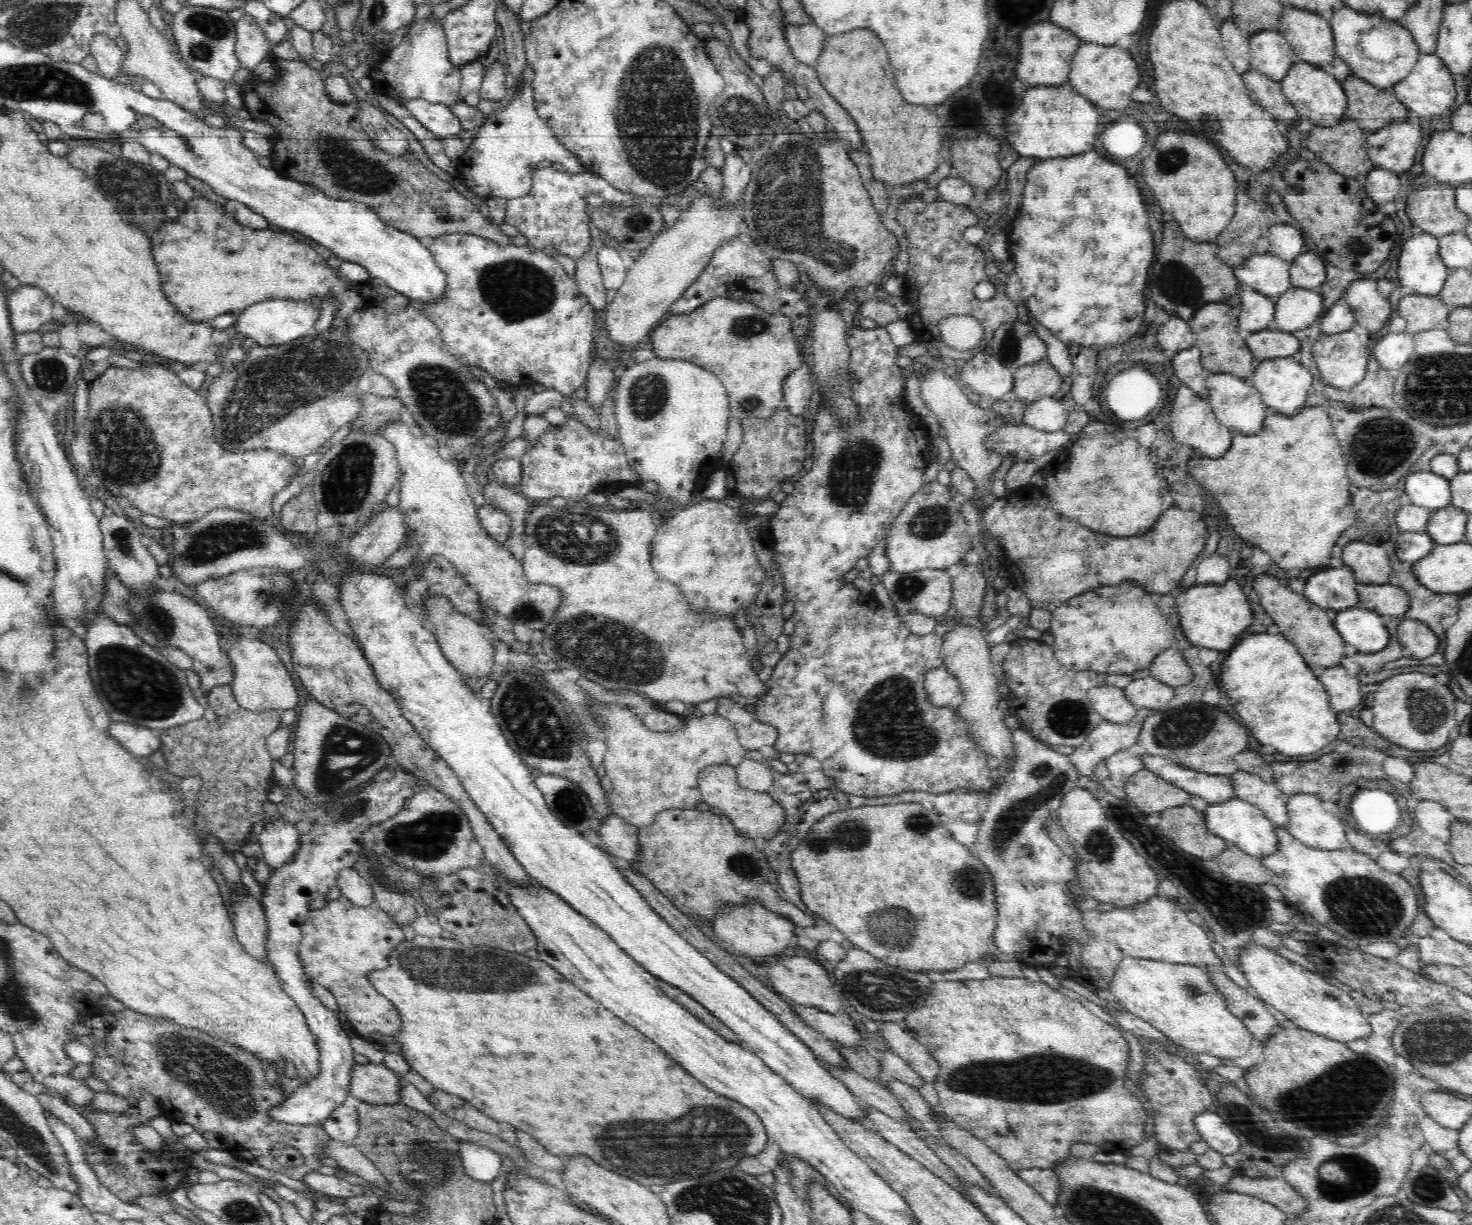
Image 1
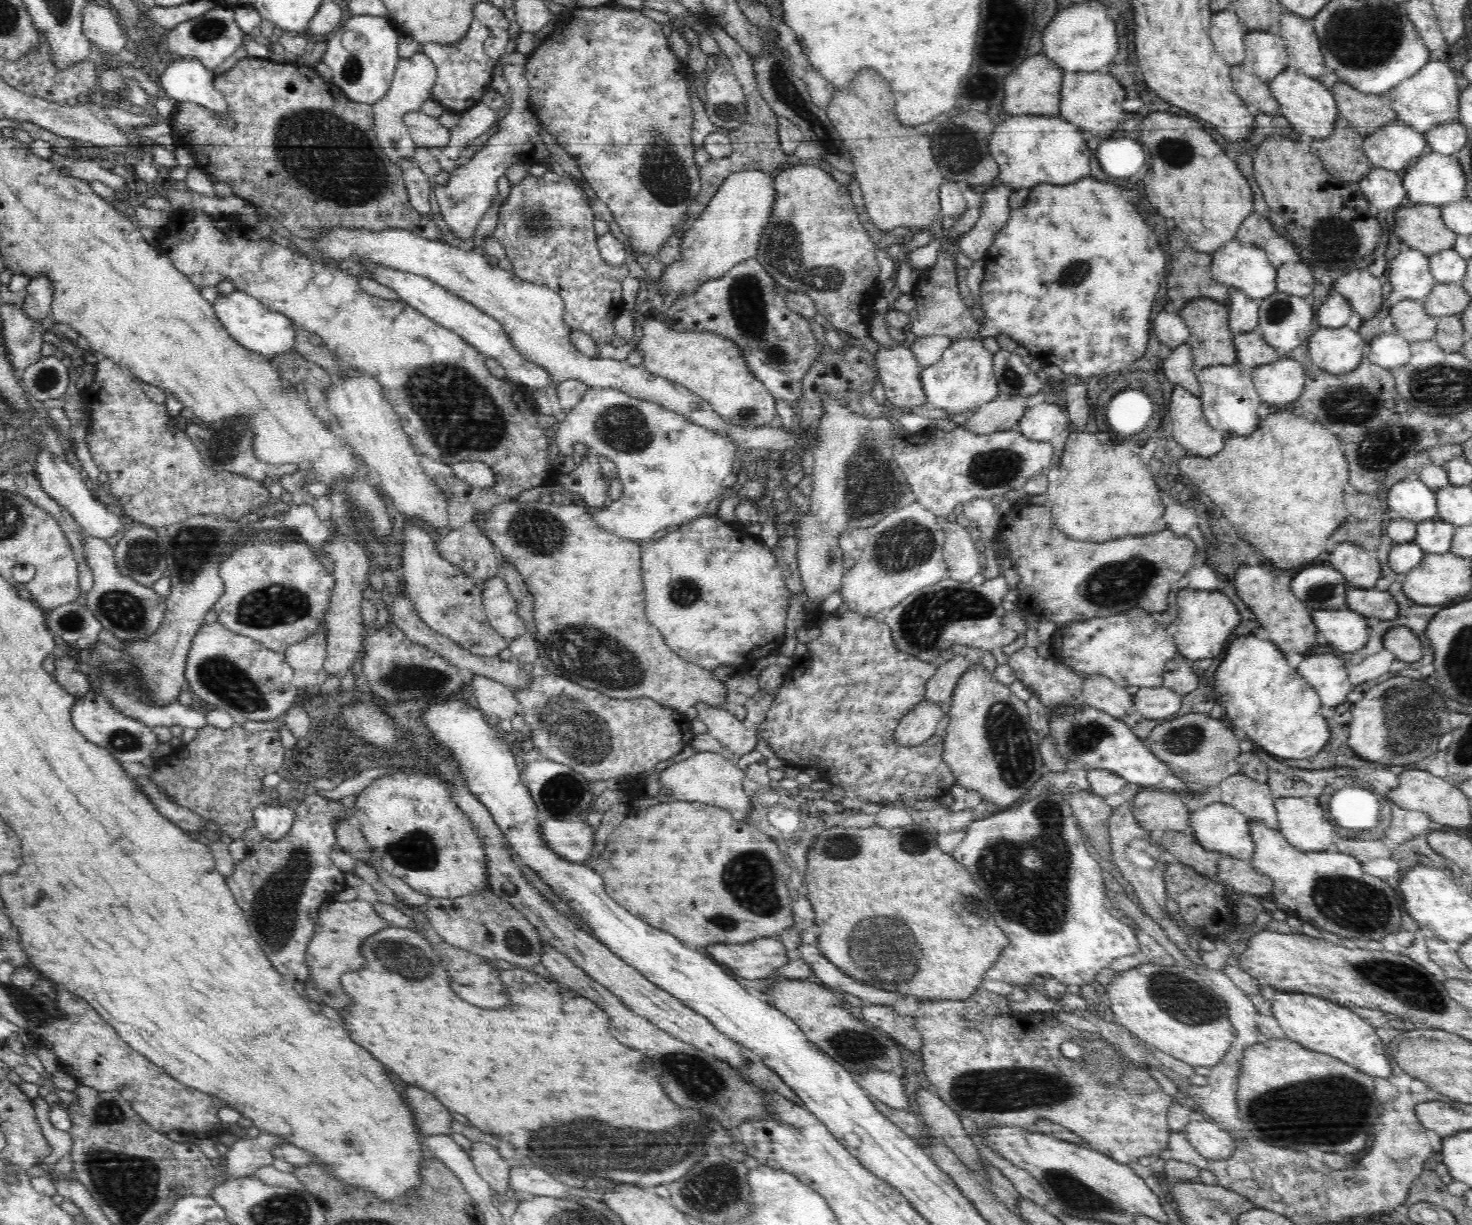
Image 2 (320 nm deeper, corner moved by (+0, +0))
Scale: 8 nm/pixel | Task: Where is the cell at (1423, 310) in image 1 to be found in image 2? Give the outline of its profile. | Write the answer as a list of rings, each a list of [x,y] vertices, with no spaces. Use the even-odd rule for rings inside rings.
[[[1403,300],[1390,308],[1389,316],[1398,332],[1408,343],[1434,339],[1438,319],[1424,309],[1425,300]]]

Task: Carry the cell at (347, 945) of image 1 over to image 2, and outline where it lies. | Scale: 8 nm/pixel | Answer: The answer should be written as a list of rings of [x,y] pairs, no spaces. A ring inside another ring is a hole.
[[[358,898],[348,902],[333,900],[331,903],[325,903],[320,908],[317,921],[314,937],[311,938],[306,949],[309,974],[323,1000],[322,1004],[338,1010],[350,1008],[348,1004],[354,1002],[344,992],[341,976],[345,972],[358,970],[365,965],[365,957],[362,955],[362,945],[365,944],[365,940],[391,924],[374,911],[372,903]]]

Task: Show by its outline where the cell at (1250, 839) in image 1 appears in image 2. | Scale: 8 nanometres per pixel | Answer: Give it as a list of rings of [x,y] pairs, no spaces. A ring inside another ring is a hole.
[[[1222,802],[1206,805],[1192,813],[1189,822],[1190,831],[1204,848],[1242,861],[1250,861],[1254,856],[1255,844],[1250,835],[1250,820],[1234,806]]]

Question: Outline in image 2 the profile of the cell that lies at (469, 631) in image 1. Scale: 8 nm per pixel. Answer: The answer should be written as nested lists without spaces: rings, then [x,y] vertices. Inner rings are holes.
[[[475,673],[469,681],[478,706],[486,716],[511,721],[518,712],[519,700],[512,689],[501,682]]]

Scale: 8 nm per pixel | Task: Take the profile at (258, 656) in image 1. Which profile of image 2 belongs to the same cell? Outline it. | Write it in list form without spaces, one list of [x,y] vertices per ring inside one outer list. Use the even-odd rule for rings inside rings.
[[[218,622],[204,623],[200,628],[199,637],[193,639],[185,664],[185,680],[200,700],[228,712],[234,720],[272,720],[277,716],[284,716],[299,700],[296,698],[299,691],[293,683],[293,668],[286,662],[282,651],[274,652],[247,636],[228,630]]]

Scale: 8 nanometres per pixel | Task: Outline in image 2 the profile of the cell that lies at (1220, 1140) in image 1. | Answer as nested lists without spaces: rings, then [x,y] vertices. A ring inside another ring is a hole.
[[[1197,1119],[1188,1123],[1184,1133],[1190,1144],[1210,1160],[1228,1158],[1236,1150],[1236,1140],[1214,1121]]]

